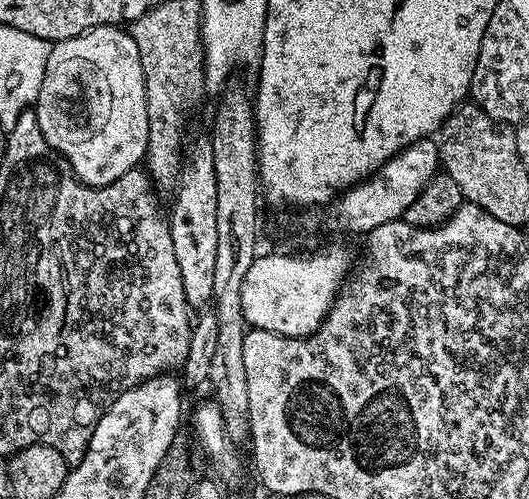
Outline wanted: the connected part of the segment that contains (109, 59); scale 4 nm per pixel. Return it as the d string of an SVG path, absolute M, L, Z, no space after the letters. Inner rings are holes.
M117 25L96 27L90 31L85 31L79 37L71 37L64 39L62 43L52 44L47 57L47 69L43 73L43 85L39 89L39 97L35 104L39 129L43 129L43 137L47 137L49 144L67 160L78 179L87 187L106 187L115 181L119 181L119 177L123 177L123 173L127 173L132 167L138 166L144 160L147 141L149 140L145 78L143 77L143 65L139 61L139 49L135 45L132 34L128 30L120 31L121 29Z

